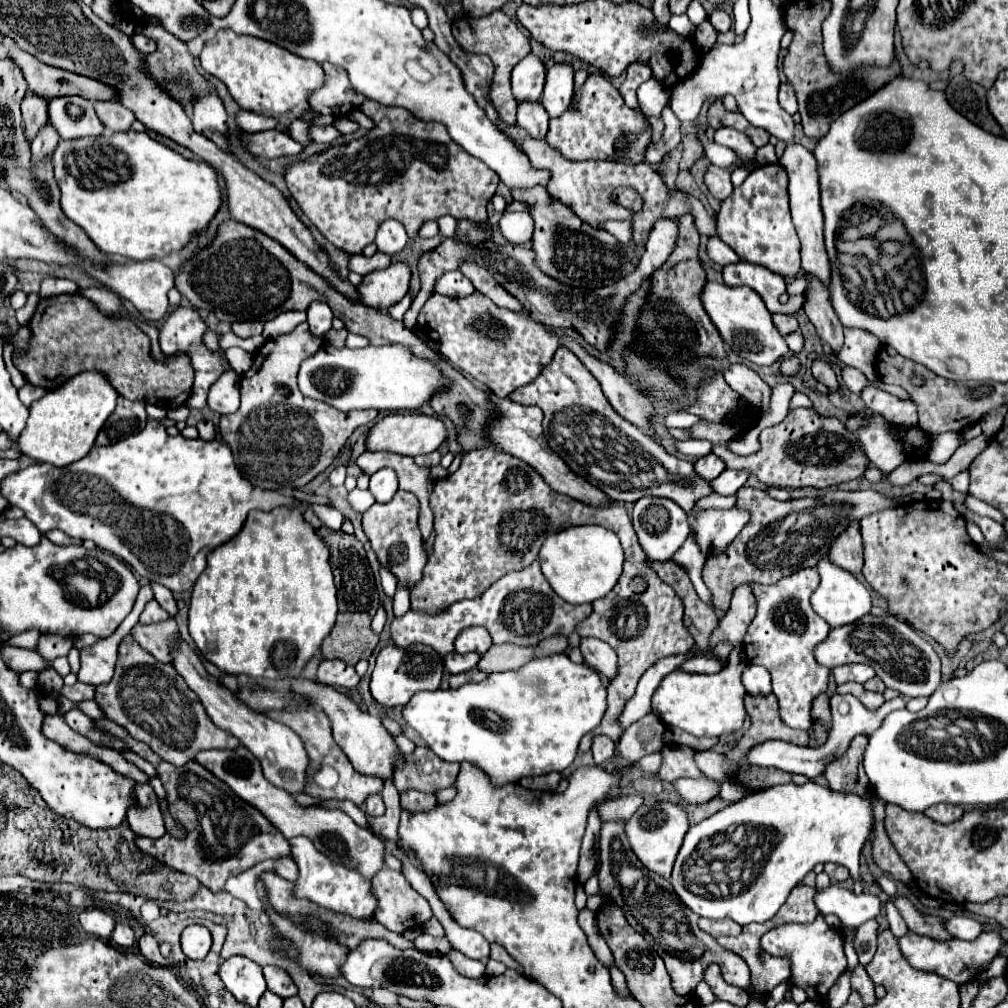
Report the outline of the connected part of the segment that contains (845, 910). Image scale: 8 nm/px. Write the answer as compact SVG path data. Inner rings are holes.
M831 884L829 888L817 888L815 904L821 914L835 914L845 930L857 930L881 910L881 900L877 896L865 892L857 896L837 884Z

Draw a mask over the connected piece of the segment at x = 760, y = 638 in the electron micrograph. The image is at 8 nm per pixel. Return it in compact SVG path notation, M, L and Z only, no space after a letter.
M815 568L797 570L791 576L779 580L775 586L751 584L757 596L757 616L747 630L743 650L749 662L761 664L771 672L773 694L779 698L779 712L787 726L799 730L813 728L811 706L813 700L827 692L831 670L819 666L813 656L813 648L829 634L829 624L817 616L809 604L811 594L819 584Z

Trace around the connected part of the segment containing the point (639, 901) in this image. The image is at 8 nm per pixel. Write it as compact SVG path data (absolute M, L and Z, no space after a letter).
M603 822L601 824L601 870L599 870L599 884L601 884L601 890L603 892L609 892L613 902L625 912L629 924L659 952L659 956L665 960L665 966L669 970L669 976L673 980L673 990L679 994L679 996L687 996L687 994L693 994L697 984L703 980L703 972L709 964L719 964L721 972L723 972L723 978L727 984L733 984L733 986L739 986L743 988L751 998L755 1000L767 1000L767 996L757 996L757 992L753 992L753 988L749 988L751 984L751 974L749 974L749 968L745 964L743 958L739 958L737 954L721 948L717 944L717 940L713 936L709 936L707 932L702 931L697 926L697 920L699 916L689 912L689 908L685 908L685 904L681 904L681 900L677 900L677 894L673 892L670 882L667 879L657 876L655 872L647 872L641 862L634 855L631 846L629 846L629 840L625 836L625 822Z

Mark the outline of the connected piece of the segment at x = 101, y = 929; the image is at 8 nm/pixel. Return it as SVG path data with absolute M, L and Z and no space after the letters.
M99 908L83 910L79 914L79 922L81 922L85 932L89 932L91 936L103 938L103 940L111 938L111 932L113 932L113 926L115 926L115 920L111 918L111 914L105 912L105 910L99 910Z

